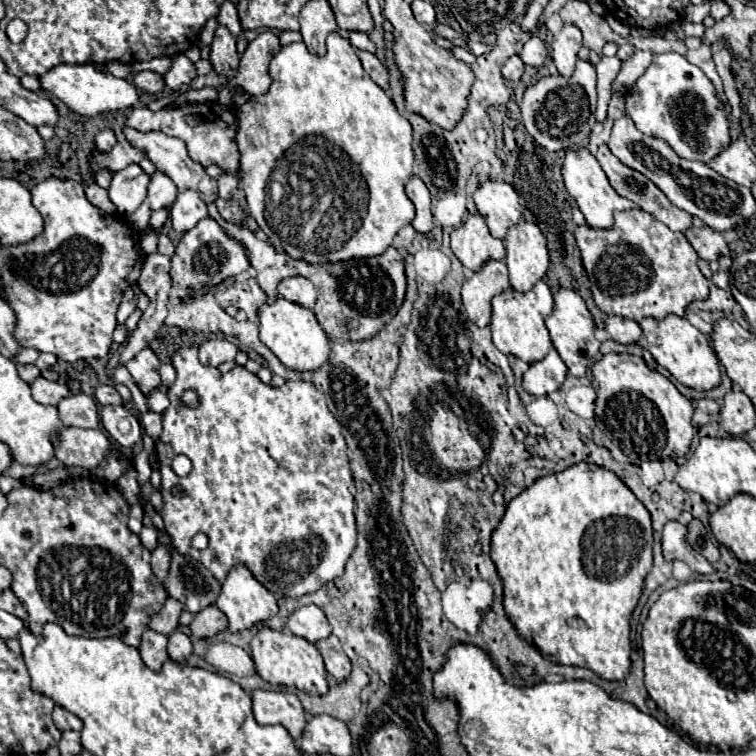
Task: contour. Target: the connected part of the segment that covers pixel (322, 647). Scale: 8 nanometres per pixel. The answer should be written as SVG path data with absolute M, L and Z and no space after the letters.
M335 635L327 637L325 641L319 641L315 643L315 647L319 649L319 653L323 655L325 659L325 669L329 675L333 675L339 683L343 683L345 679L349 679L351 675L351 661L349 657L345 655L345 651L341 649L341 643Z

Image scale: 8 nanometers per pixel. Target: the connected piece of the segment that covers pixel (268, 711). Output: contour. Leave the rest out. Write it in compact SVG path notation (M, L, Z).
M257 689L251 693L253 713L259 725L283 725L289 729L293 739L301 737L305 727L305 709L297 695L289 691L265 691Z

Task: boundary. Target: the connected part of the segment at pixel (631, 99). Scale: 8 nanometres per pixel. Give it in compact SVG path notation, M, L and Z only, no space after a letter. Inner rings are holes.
M679 53L653 57L647 71L629 89L625 113L639 131L663 139L681 159L709 163L731 143L729 113L719 105L713 83L697 65Z

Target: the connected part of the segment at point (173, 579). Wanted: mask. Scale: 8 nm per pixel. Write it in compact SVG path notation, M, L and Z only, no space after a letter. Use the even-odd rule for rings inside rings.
M173 553L165 589L169 597L179 599L189 613L199 613L205 607L215 605L221 583L195 559Z

